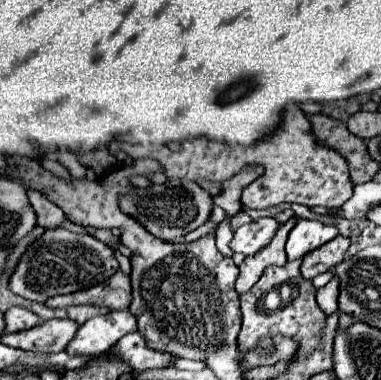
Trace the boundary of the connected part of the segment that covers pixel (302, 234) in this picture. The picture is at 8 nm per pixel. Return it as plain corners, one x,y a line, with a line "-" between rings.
299,219
287,239
287,259
295,261
305,257
313,249
337,237
337,233
339,231
333,225
325,225
321,221
311,221
311,219

